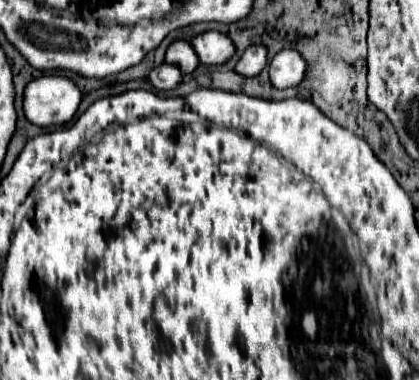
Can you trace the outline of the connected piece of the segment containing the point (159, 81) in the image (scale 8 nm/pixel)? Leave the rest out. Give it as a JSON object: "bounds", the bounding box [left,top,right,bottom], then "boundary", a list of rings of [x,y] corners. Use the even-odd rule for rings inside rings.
{"bounds":[148,63,182,89],"boundary":[[[162,63],[150,73],[148,79],[156,89],[174,89],[182,81],[182,71],[172,63]]]}

